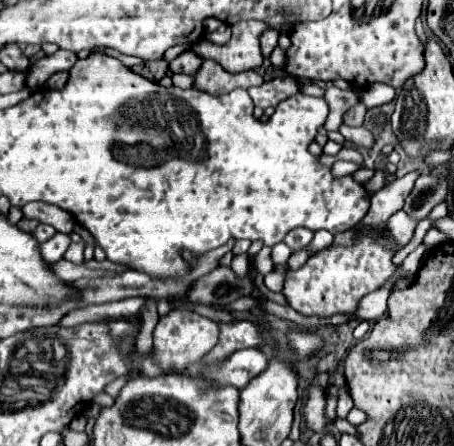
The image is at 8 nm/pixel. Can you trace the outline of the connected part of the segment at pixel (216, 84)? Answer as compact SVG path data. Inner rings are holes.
M203 60L201 68L195 72L195 88L209 92L209 94L227 94L235 88L251 88L251 86L259 86L263 84L263 78L253 72L227 72L223 66L219 66L213 60Z

